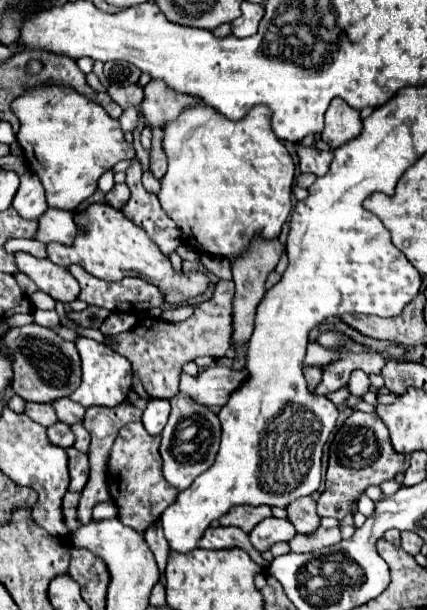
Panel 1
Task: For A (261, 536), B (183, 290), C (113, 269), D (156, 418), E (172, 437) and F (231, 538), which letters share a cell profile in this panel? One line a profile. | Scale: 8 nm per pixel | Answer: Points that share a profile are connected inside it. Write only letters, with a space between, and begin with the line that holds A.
A
B C
D
E
F

